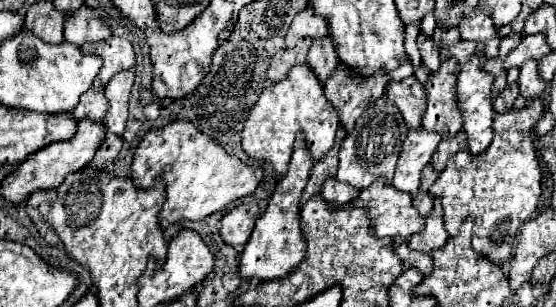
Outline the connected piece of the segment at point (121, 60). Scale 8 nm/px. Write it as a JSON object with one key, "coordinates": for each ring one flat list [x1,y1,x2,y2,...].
{"coordinates":[[108,38,100,44,82,44,80,48,84,54,98,54,104,64,100,68,100,82,102,86,108,84,108,80,122,72,122,70,130,70,134,66,134,50,132,50,132,44,124,38]]}

